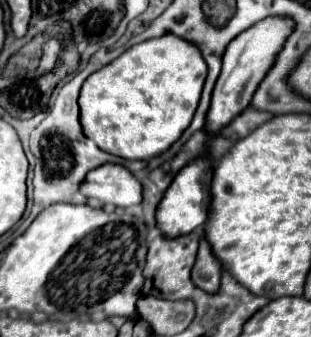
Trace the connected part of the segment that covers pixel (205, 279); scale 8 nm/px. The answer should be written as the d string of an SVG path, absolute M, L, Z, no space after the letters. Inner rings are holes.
M204 236L200 238L200 248L198 248L198 260L196 266L192 270L192 280L198 288L206 290L208 294L216 294L220 288L220 280L218 280L218 270L220 264L218 260L212 256L208 242L204 240Z

